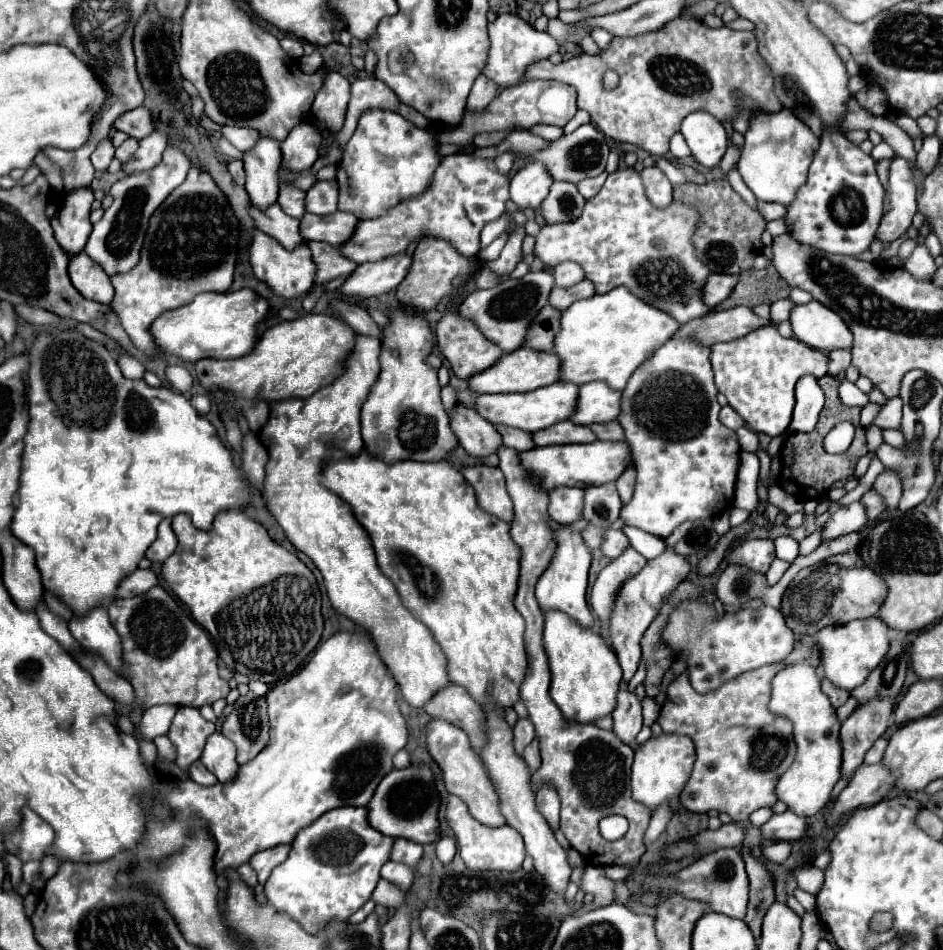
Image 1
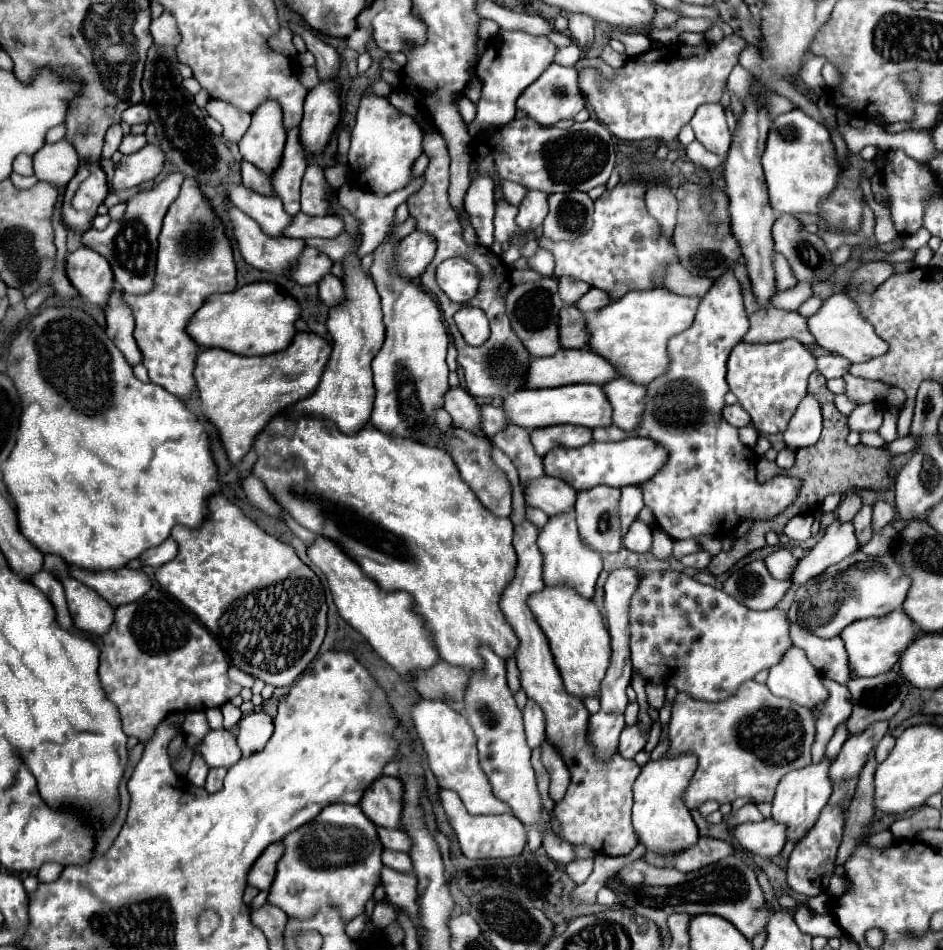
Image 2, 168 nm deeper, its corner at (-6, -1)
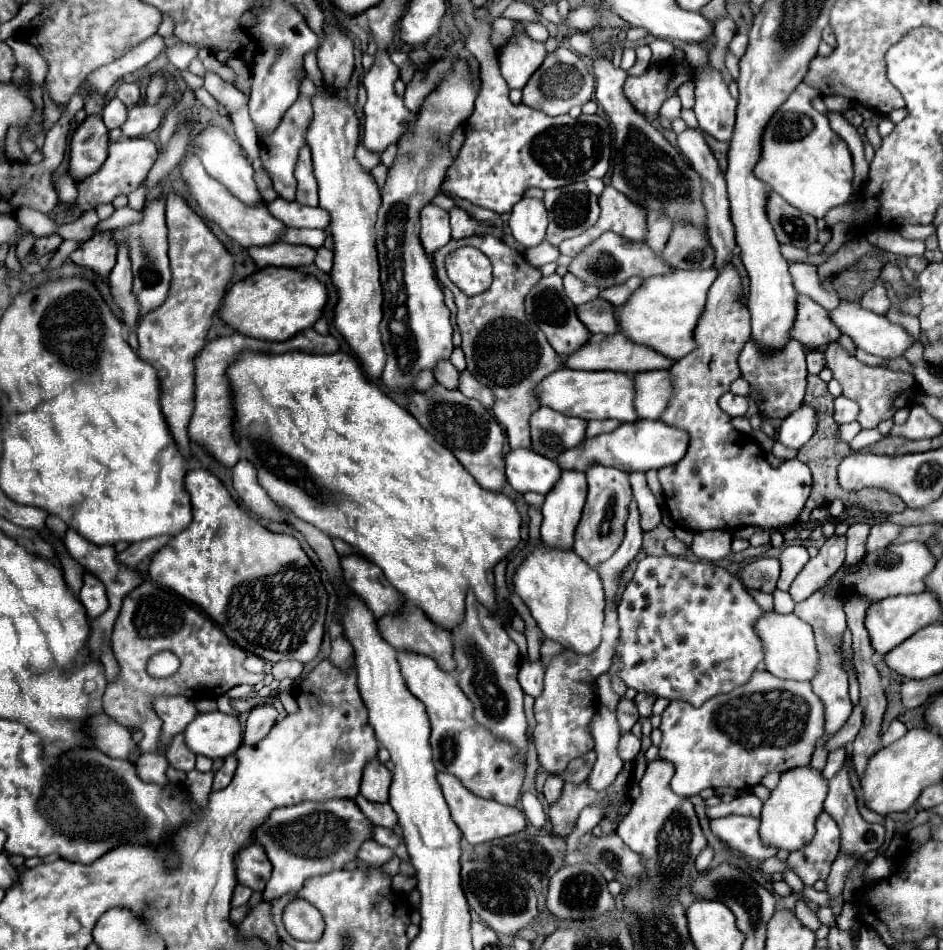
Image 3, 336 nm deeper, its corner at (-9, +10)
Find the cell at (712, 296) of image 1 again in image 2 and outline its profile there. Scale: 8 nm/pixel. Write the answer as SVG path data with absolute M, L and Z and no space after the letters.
M680 263L674 267L668 267L668 275L664 277L664 285L668 291L676 295L686 295L686 297L698 297L702 299L708 293L708 287L712 287L712 279L702 279L698 275L690 275Z

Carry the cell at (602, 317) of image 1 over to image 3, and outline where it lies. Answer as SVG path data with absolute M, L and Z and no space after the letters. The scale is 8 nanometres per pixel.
M673 270L669 274L647 278L629 302L617 314L621 332L633 342L645 344L671 360L679 360L695 350L695 324L703 314L707 292L715 282L719 270Z

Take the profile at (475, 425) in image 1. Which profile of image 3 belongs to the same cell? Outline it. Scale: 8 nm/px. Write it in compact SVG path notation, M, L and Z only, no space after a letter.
M441 360L441 362L437 364L437 368L433 370L433 374L435 374L435 380L437 380L439 384L443 384L445 388L457 388L459 372L457 372L457 368L455 368L449 360Z

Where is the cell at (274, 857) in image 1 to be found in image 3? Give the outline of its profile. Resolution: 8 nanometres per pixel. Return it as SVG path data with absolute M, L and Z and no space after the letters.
M249 844L235 856L235 878L253 890L265 888L271 878L271 862L259 844Z

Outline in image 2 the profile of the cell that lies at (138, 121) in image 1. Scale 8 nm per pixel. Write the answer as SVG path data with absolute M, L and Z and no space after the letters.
M144 103L132 105L122 113L122 121L128 125L138 125L138 123L148 123L148 107L144 107Z

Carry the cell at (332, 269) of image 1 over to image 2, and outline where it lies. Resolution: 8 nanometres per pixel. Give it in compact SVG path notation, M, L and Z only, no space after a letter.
M306 247L298 259L296 269L292 269L288 277L300 285L314 285L320 283L320 279L330 271L332 271L332 259L328 259L328 255L324 255L316 247Z

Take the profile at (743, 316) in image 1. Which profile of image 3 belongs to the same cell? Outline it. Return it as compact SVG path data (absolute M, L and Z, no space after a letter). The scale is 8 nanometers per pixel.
M799 296L797 300L797 320L791 330L791 336L799 340L805 348L815 350L823 348L829 342L835 342L841 332L835 328L833 320L829 320L829 312L819 306L809 296Z

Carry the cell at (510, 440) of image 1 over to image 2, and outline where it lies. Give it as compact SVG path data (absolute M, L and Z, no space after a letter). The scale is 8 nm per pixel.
M482 405L482 429L488 435L488 439L494 437L498 431L502 431L506 425L508 425L506 415L500 407Z

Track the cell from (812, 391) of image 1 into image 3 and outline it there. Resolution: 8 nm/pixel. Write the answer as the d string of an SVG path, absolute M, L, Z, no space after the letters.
M803 406L783 420L777 440L787 448L801 448L815 432L815 426L815 410L811 406Z

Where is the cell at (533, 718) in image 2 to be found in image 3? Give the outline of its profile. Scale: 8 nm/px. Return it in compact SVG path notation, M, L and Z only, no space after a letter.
M525 658L521 662L521 668L519 668L519 684L521 688L537 698L541 692L543 692L543 674L545 674L545 666L541 660L537 662L531 662L529 658Z

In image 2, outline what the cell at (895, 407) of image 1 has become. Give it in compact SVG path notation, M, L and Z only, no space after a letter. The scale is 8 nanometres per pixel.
M862 403L848 415L848 427L854 431L878 431L882 425L882 411L878 403Z

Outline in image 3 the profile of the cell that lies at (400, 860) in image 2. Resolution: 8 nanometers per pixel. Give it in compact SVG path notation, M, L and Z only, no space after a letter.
M373 826L373 840L377 840L379 844L383 844L383 846L389 846L391 850L395 850L397 848L397 844L399 844L399 838L395 836L395 832L393 830L389 830L389 828L379 828L379 826Z

